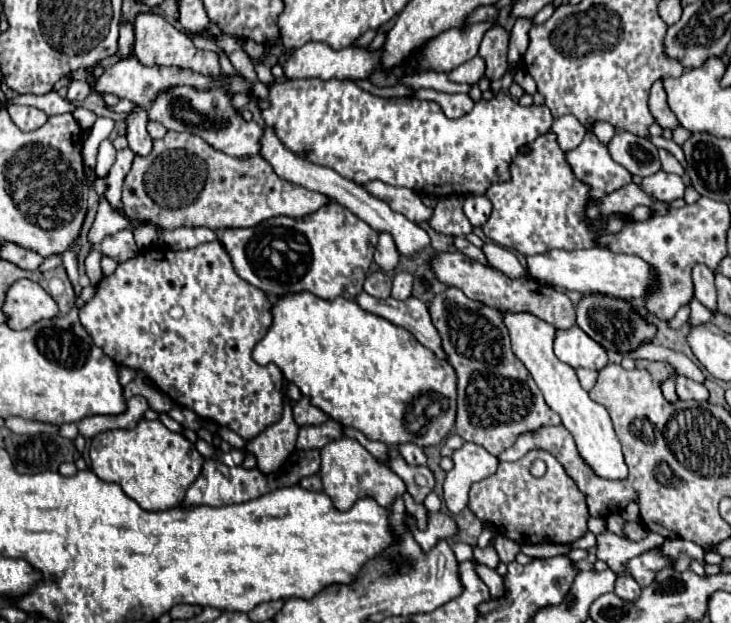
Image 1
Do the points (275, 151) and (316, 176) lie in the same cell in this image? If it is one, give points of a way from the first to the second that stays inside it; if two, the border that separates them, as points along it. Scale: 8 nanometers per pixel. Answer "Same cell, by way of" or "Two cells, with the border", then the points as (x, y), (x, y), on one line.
Same cell, by way of (295, 165)

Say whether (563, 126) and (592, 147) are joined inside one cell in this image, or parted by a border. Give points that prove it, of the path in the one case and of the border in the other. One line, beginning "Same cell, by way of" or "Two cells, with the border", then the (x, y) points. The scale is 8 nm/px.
Two cells, with the border (566, 154), (569, 151), (572, 151), (573, 149), (579, 147), (579, 145), (583, 142), (585, 135), (588, 133), (589, 129)

